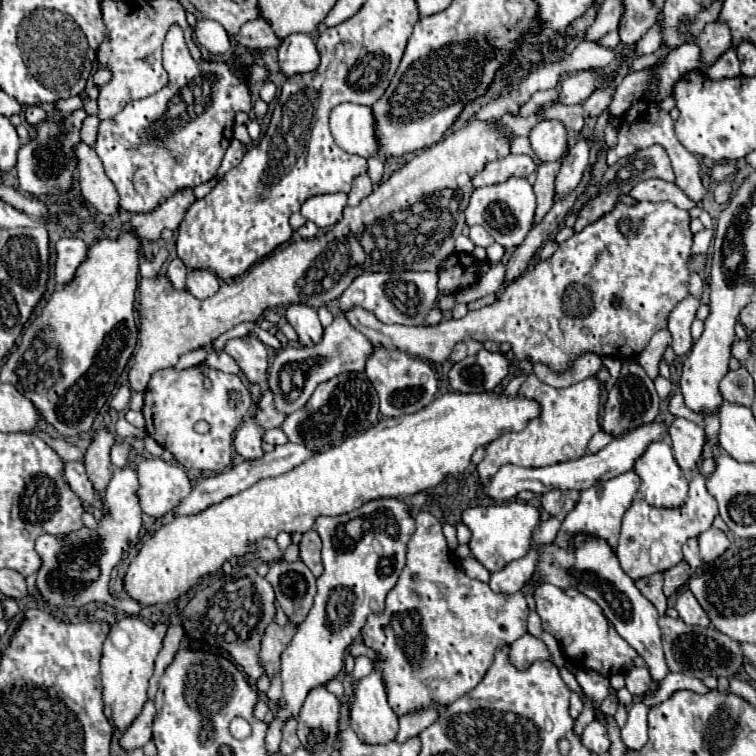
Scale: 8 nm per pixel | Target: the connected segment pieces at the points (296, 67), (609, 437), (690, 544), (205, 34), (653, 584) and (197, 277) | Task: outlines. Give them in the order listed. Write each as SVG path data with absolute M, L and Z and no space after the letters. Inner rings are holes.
M290 34L278 48L278 64L286 76L314 72L320 64L318 50L308 34Z
M600 430L600 432L596 432L596 434L592 436L592 440L590 440L590 444L588 444L588 450L590 450L590 452L598 452L598 450L604 448L606 444L610 444L614 438L624 438L626 434L628 434L628 432L614 436L614 434L608 434L606 430Z
M690 538L690 540L682 546L682 550L684 550L684 560L690 564L692 570L696 570L696 568L702 564L702 558L700 558L700 554L698 554L698 542L696 542L696 538Z
M198 20L194 26L194 36L210 54L224 54L230 50L228 32L214 20Z
M652 574L636 582L636 588L656 606L658 614L666 614L666 596L662 594L662 574Z
M192 270L188 272L188 292L204 300L220 290L220 280L212 270Z

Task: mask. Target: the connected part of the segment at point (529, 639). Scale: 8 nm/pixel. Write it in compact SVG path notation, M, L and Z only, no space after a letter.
M528 632L522 634L510 646L510 654L512 654L512 664L520 666L520 670L524 670L524 666L530 666L536 660L552 660L552 654L548 652L546 644Z

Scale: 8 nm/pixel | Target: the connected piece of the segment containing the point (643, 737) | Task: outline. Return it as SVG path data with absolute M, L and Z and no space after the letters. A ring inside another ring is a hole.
M638 702L630 708L626 726L622 728L622 742L634 750L640 750L644 742L648 742L648 720L646 720L648 708Z

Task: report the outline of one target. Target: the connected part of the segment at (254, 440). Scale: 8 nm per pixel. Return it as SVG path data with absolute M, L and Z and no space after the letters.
M248 418L234 436L234 448L244 460L256 460L264 456L262 450L262 430L256 426L254 418Z

